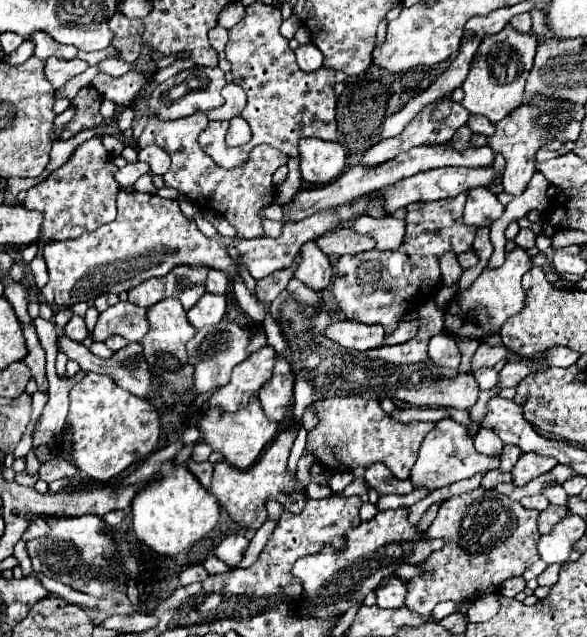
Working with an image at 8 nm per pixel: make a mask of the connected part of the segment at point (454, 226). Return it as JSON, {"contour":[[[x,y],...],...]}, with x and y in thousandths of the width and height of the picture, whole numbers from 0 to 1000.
{"contour":[[[794,305],[743,317],[702,317],[692,323],[692,370],[675,392],[630,392],[583,402],[572,411],[566,462],[586,496],[617,509],[651,509],[658,527],[664,527],[688,493],[712,487],[743,465],[753,440],[750,402],[756,396],[794,396],[807,380],[811,355],[794,355],[787,349],[790,320]]]}

